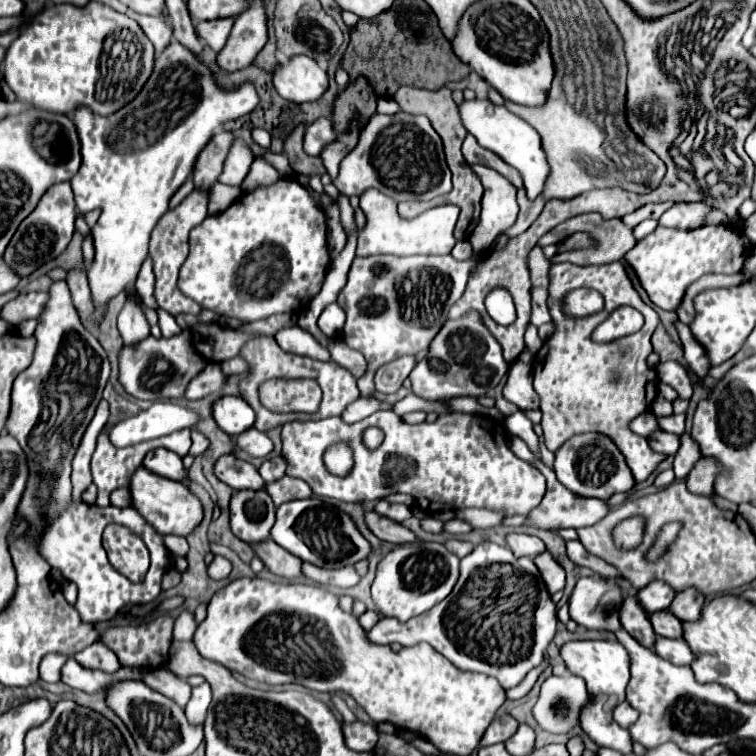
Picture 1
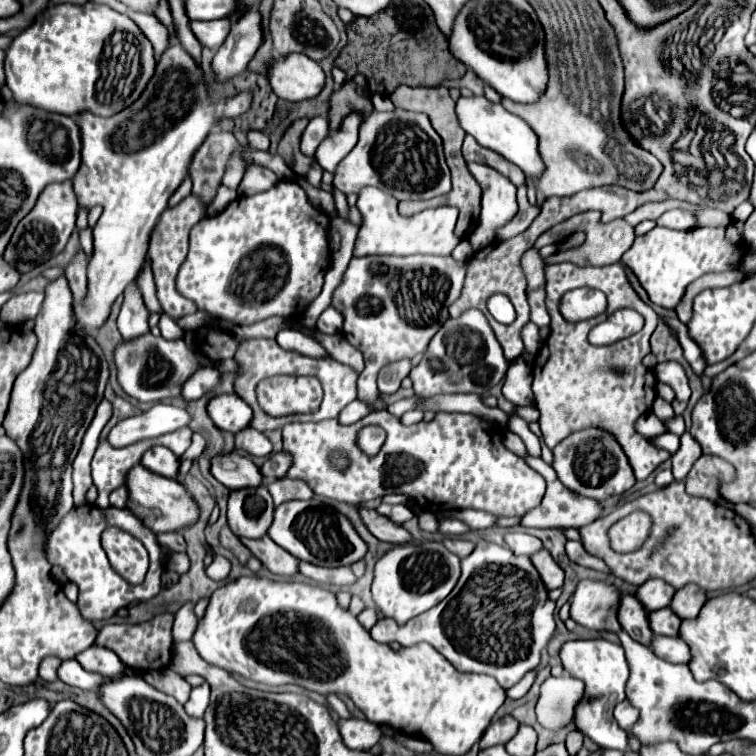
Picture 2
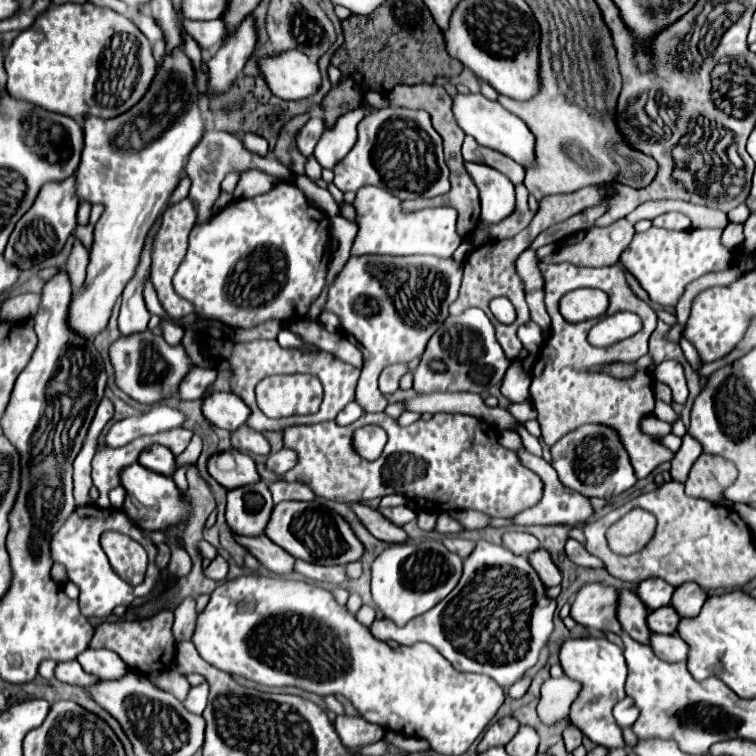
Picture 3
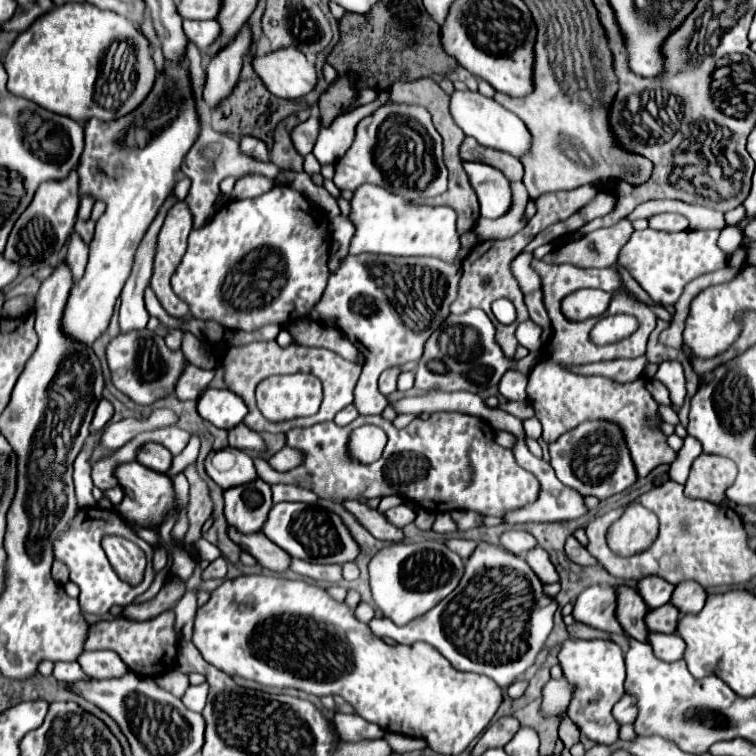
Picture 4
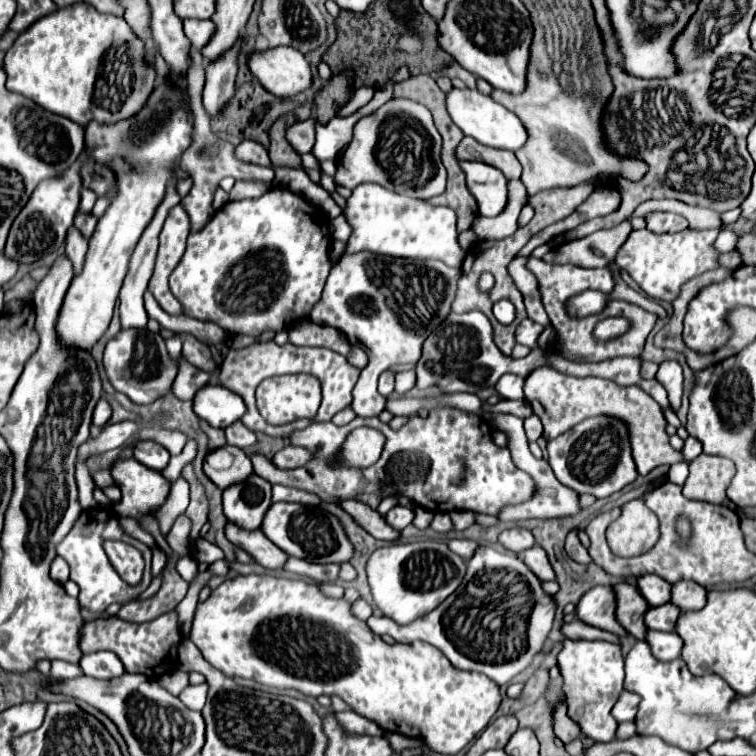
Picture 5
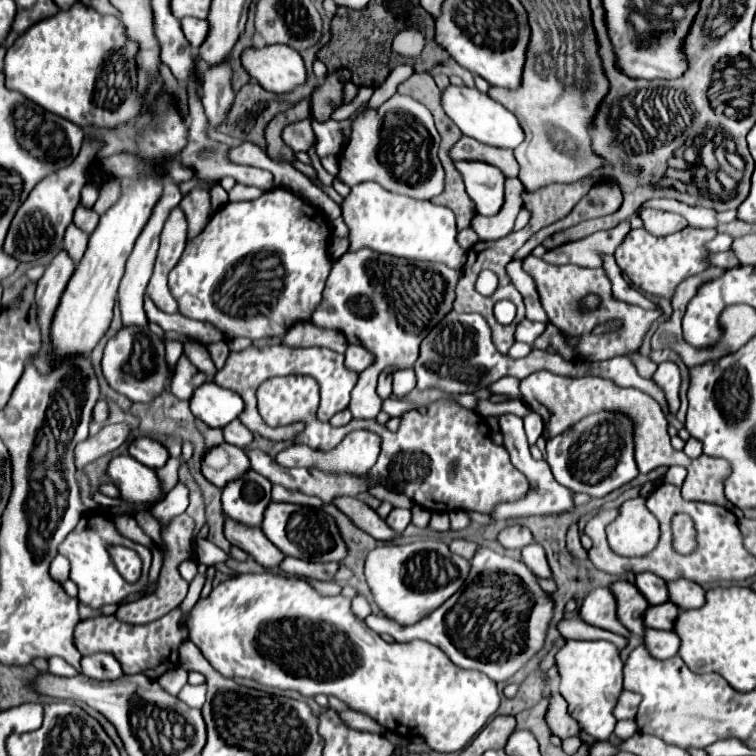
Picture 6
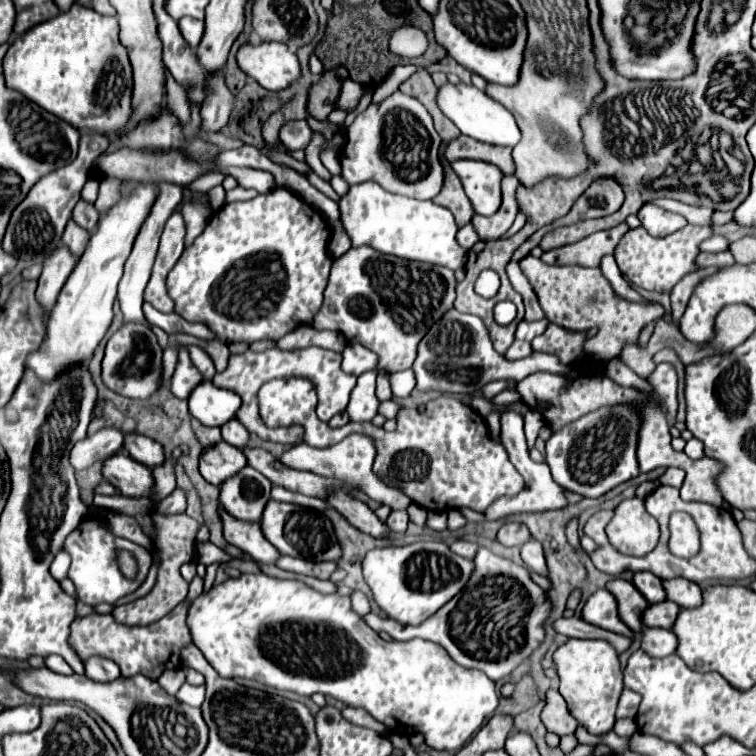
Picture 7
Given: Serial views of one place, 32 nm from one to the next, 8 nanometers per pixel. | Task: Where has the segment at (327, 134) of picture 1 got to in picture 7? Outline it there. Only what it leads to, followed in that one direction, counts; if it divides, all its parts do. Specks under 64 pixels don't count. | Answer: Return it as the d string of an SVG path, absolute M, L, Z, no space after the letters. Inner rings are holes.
M306 120L286 122L280 130L280 140L290 150L304 150L310 144L312 136L314 136L314 132Z

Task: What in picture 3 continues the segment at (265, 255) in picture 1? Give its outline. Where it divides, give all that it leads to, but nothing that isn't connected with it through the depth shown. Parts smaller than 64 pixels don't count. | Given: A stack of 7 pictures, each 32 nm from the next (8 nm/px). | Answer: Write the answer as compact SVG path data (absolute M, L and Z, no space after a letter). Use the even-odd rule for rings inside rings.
M278 182L268 194L232 200L210 220L192 228L188 254L174 276L174 290L190 300L202 318L220 320L238 328L250 328L270 318L282 322L304 318L326 284L330 262L330 218L316 206L312 206L312 216L308 210L310 204L304 192L290 182Z

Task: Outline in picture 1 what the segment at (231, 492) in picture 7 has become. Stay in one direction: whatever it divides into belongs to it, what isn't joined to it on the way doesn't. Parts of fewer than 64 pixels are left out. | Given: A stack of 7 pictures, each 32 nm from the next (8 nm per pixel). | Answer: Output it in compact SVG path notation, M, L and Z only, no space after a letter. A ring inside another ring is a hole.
M240 490L232 494L230 500L230 524L232 532L254 546L270 538L270 528L274 526L276 506L266 490Z

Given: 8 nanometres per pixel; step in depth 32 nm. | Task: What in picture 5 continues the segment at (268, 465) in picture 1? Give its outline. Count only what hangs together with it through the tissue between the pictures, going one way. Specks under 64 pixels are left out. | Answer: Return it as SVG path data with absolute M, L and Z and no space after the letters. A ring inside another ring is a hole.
M286 446L278 454L274 454L272 464L276 464L276 468L280 468L280 470L290 470L290 468L304 466L308 460L310 460L310 452L306 448Z

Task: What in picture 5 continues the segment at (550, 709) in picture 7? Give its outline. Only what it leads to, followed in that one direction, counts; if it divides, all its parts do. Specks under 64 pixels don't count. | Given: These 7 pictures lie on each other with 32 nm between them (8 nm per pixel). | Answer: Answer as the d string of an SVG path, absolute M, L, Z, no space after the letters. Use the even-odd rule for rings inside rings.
M564 704L554 710L554 732L564 744L570 744L572 740L576 740L580 736L580 728L578 728L578 724L574 724L574 720L568 718Z

